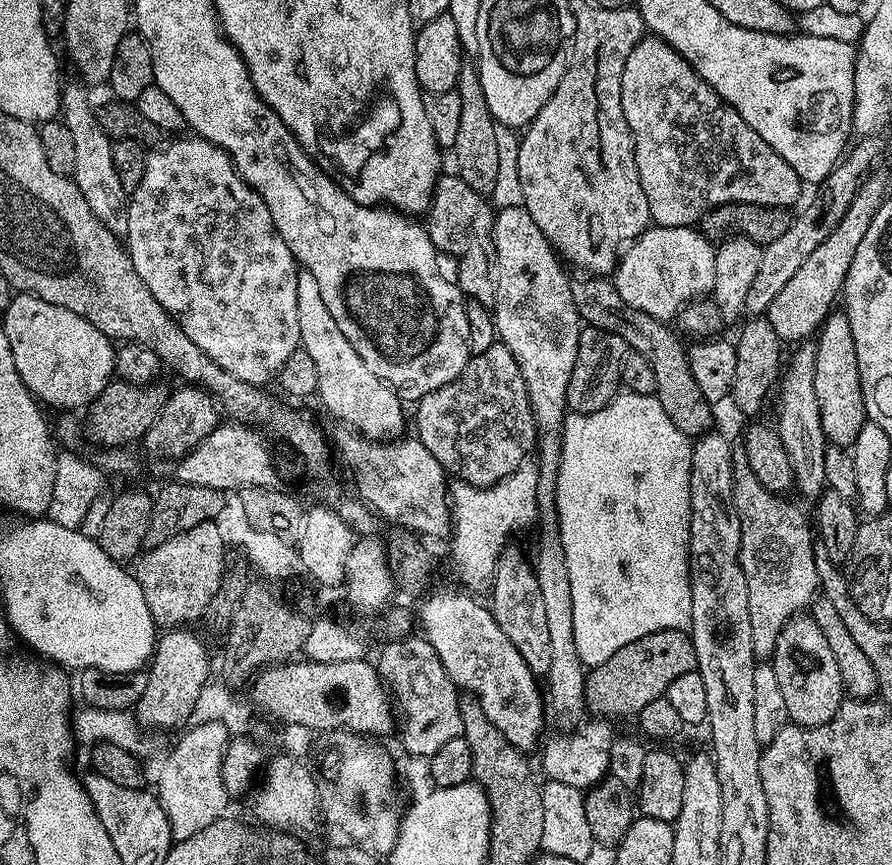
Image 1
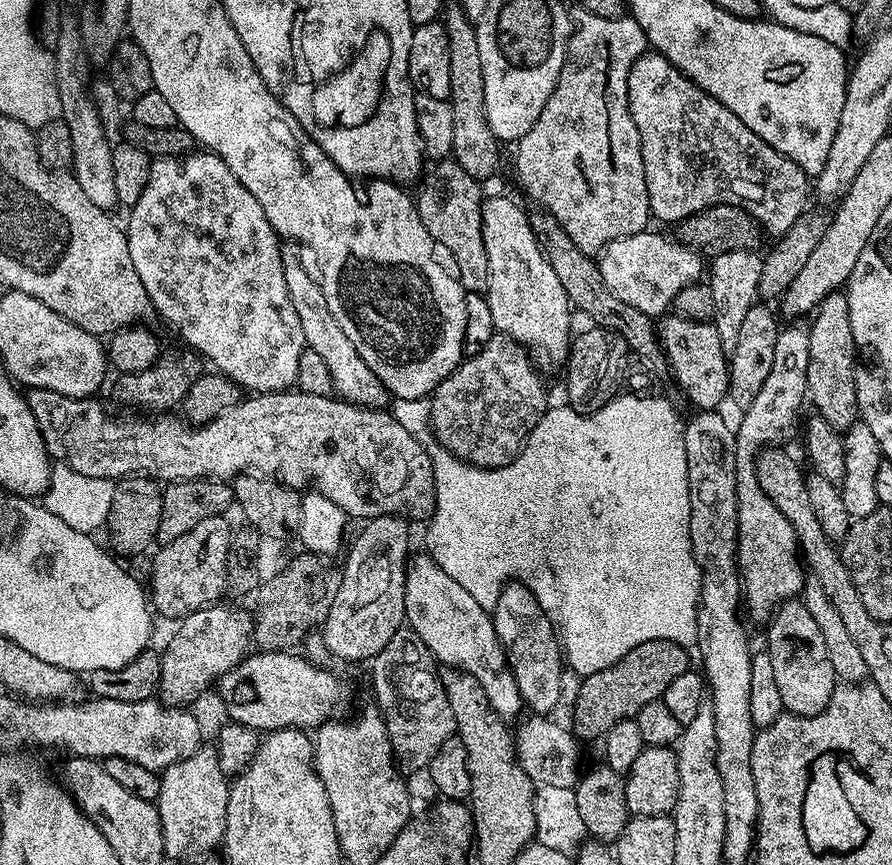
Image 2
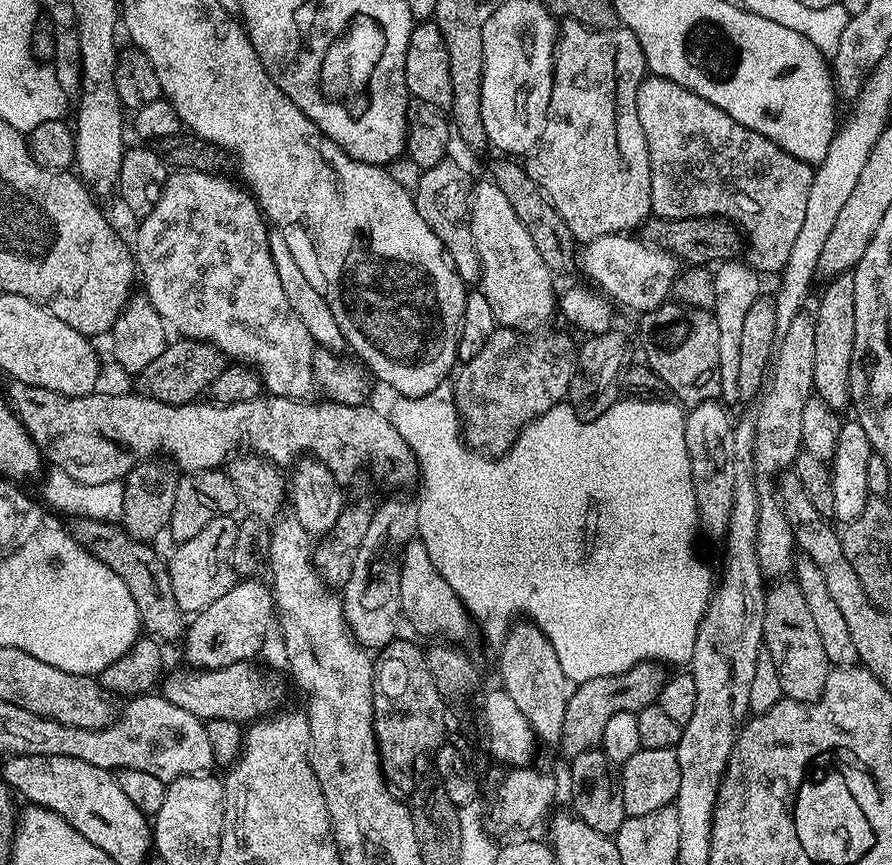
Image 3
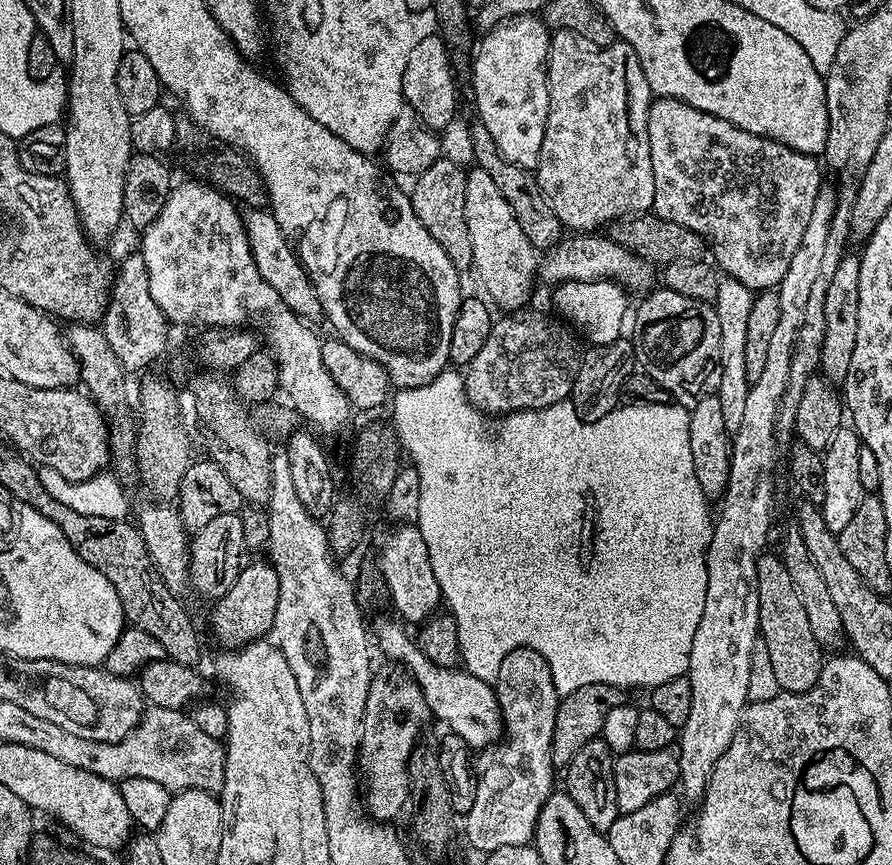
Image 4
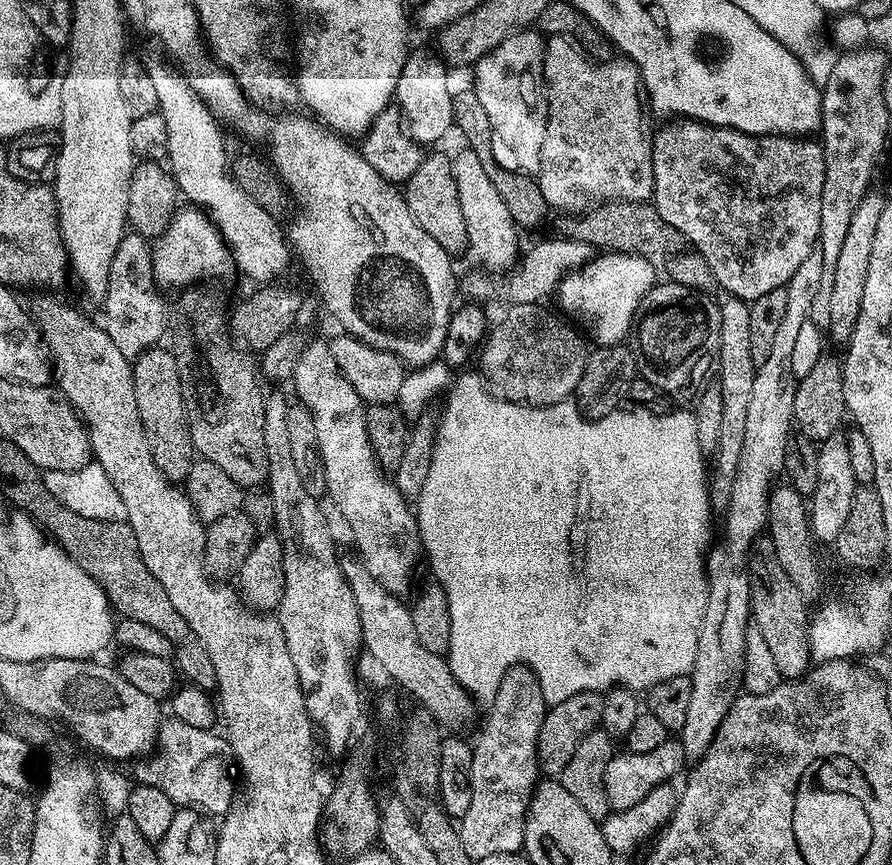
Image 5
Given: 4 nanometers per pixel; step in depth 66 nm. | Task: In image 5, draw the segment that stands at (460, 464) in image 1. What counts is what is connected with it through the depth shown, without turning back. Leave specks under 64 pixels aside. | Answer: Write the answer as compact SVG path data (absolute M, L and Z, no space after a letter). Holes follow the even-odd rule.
M514 304L507 311L483 341L478 368L484 379L504 399L516 404L557 404L569 399L590 355L581 333L559 315L551 316L540 304Z

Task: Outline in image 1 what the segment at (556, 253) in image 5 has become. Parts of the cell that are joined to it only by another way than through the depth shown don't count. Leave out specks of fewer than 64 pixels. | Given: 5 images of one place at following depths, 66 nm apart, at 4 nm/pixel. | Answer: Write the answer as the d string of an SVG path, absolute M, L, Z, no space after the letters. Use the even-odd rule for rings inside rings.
M650 226L627 245L614 273L622 299L634 310L642 310L665 322L677 317L685 304L707 297L714 286L714 258L717 245L695 227Z

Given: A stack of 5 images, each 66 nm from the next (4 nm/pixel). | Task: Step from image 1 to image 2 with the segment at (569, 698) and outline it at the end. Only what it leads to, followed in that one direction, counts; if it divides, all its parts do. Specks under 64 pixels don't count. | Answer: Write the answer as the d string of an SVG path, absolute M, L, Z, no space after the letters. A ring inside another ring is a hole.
M489 195L482 205L482 242L486 242L488 263L486 295L497 333L518 341L539 365L563 363L567 359L574 336L574 331L572 332L574 309L568 300L566 290L562 290L562 281L558 278L558 274L554 274L546 254L540 249L538 238L534 238L534 230L528 221L526 208L515 204L508 196Z

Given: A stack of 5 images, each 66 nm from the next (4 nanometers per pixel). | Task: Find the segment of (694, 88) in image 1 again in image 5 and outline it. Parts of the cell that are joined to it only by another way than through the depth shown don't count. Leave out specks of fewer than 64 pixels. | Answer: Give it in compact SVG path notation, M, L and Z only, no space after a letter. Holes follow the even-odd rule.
M676 118L665 123L661 132L657 131L652 138L652 169L654 170L654 186L652 187L651 203L662 214L665 222L670 222L678 234L682 234L685 241L702 258L710 264L717 285L725 288L729 297L745 302L762 298L762 294L770 294L770 290L785 287L790 278L794 278L794 270L810 258L810 254L817 247L822 226L822 182L826 182L826 158L824 145L816 138L801 138L798 136L751 136L733 128L716 128L712 124L703 124L701 120Z

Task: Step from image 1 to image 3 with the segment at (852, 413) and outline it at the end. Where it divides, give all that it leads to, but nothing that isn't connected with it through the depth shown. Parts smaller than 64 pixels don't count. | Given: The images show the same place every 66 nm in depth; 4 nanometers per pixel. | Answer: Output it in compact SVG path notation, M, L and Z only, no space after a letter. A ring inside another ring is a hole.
M841 272L827 281L820 304L815 305L814 389L815 395L836 411L847 409L851 403L850 363L854 350L854 278L852 272Z

